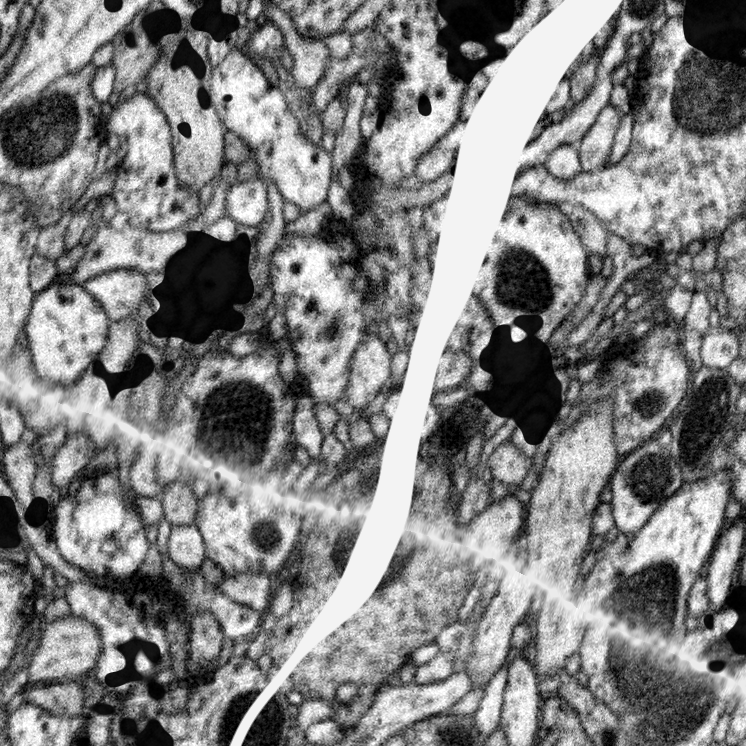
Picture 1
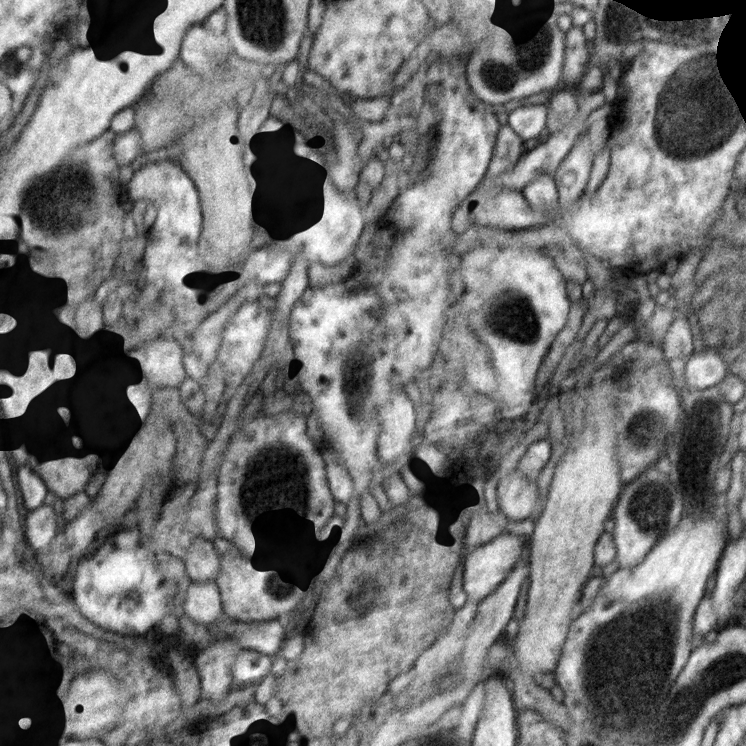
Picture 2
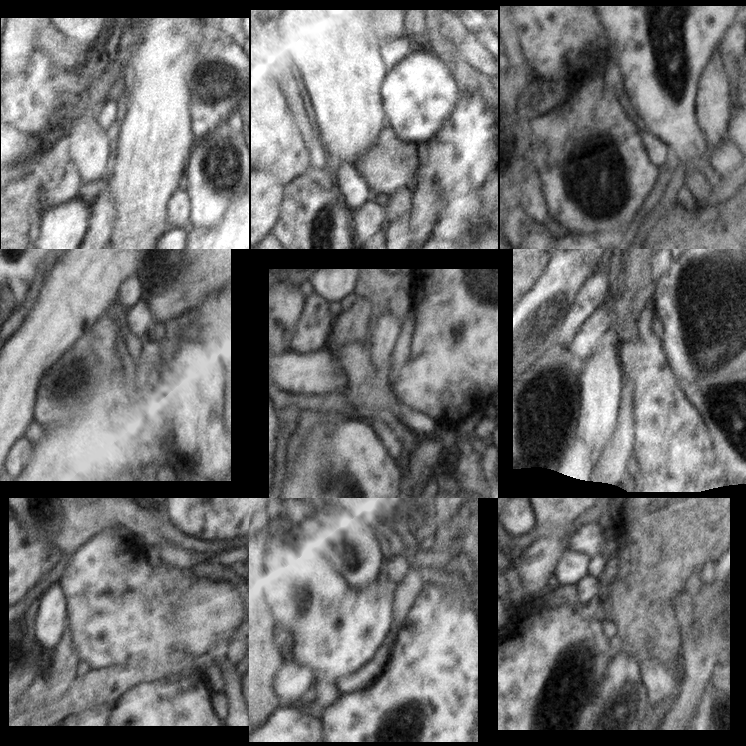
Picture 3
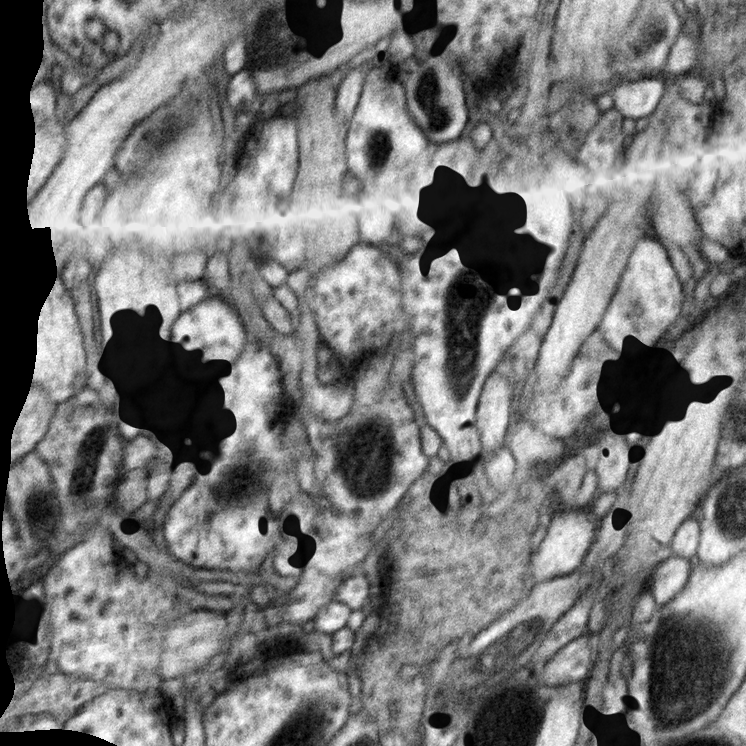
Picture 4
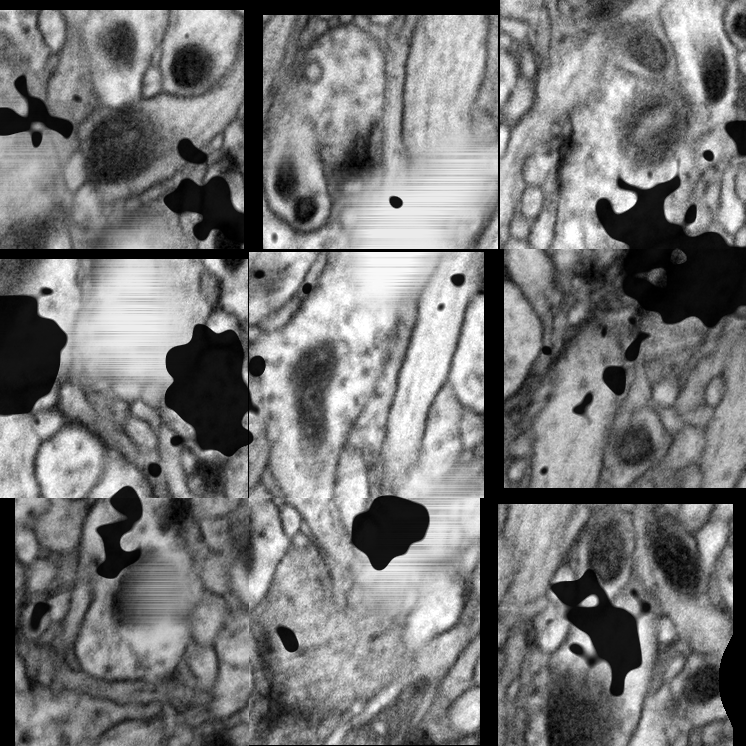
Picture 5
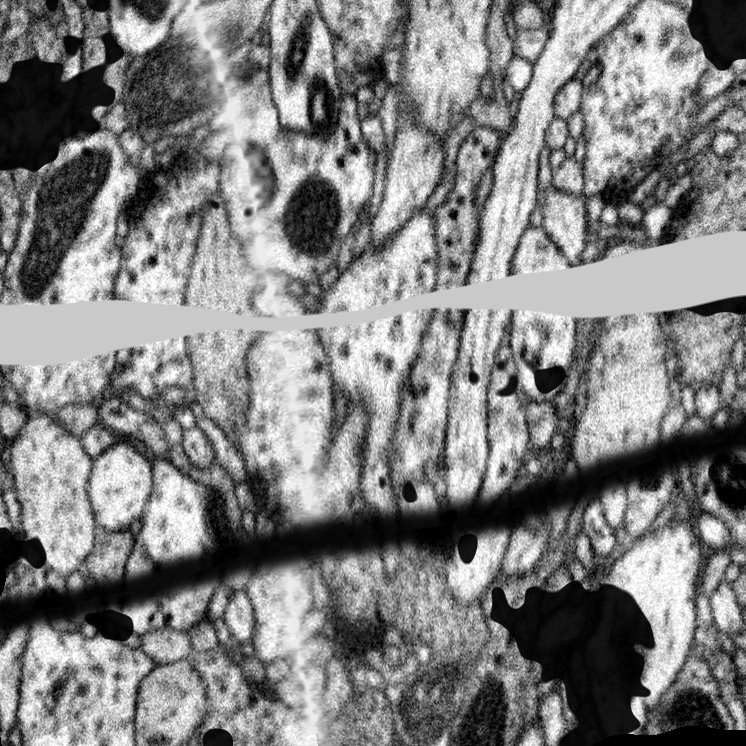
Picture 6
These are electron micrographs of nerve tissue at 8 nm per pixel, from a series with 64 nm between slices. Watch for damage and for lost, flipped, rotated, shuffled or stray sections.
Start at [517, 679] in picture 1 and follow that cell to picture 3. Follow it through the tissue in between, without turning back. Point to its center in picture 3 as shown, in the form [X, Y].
[602, 381]

